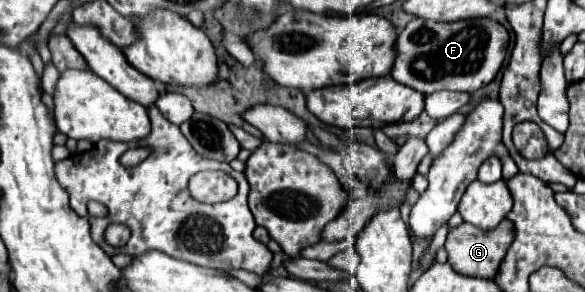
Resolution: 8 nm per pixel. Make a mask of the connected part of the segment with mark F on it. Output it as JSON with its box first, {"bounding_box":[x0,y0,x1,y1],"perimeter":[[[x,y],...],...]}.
{"bounding_box":[391,18,509,96],"perimeter":[[[425,18],[411,20],[395,42],[395,62],[391,78],[409,86],[423,96],[439,90],[475,92],[489,84],[503,66],[509,46],[509,34],[497,20],[459,20],[459,22],[433,22]]]}

